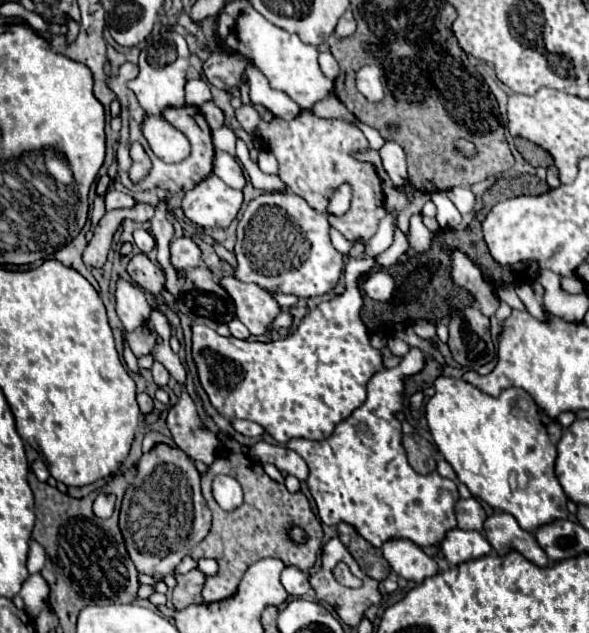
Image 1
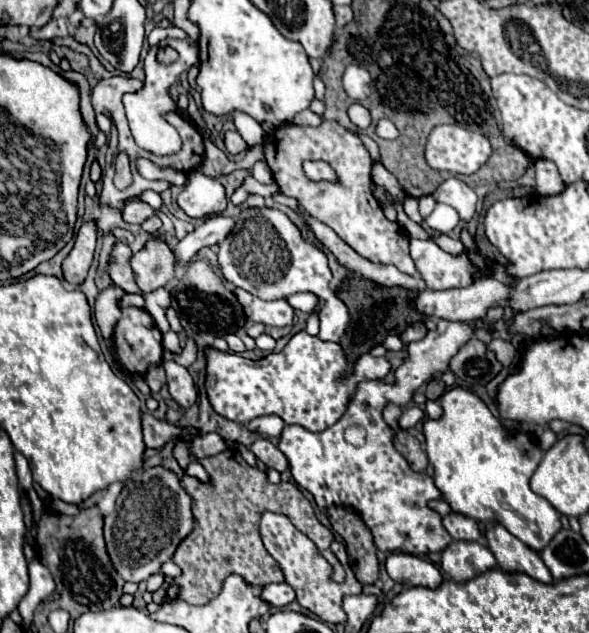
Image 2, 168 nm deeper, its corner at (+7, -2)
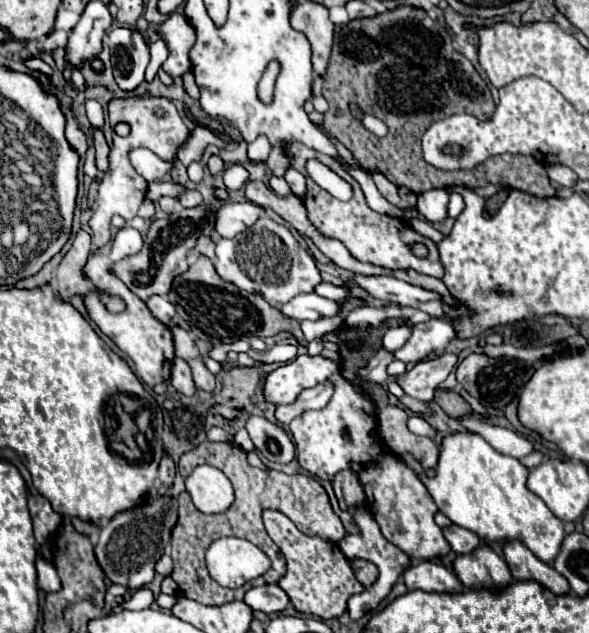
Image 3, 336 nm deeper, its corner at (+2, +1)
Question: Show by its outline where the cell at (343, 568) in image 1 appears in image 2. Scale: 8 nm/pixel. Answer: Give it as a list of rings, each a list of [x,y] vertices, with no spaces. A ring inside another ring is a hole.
[[[226,449],[218,455],[198,459],[198,463],[202,463],[202,467],[208,471],[212,483],[202,485],[198,479],[188,475],[182,479],[184,489],[192,497],[194,529],[178,545],[172,557],[172,561],[182,569],[182,575],[170,581],[170,585],[178,587],[180,599],[192,605],[206,605],[220,593],[222,581],[228,573],[238,573],[256,587],[284,581],[278,563],[274,561],[274,557],[270,557],[258,533],[258,523],[264,511],[286,515],[294,523],[294,527],[306,533],[316,543],[320,553],[330,561],[330,565],[334,567],[332,579],[338,583],[344,579],[344,569],[330,551],[330,543],[334,541],[332,531],[316,519],[312,503],[294,483],[280,481],[278,485],[272,485],[266,479],[264,471],[260,471],[258,467],[250,467],[236,449]]]

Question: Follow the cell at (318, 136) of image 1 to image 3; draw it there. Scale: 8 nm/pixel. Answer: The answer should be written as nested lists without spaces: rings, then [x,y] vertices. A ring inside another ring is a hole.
[[[291,142],[287,146],[287,156],[289,156],[289,162],[291,162],[291,168],[299,170],[305,178],[307,178],[307,192],[303,196],[303,204],[307,208],[307,214],[309,214],[309,220],[321,230],[321,234],[329,236],[329,238],[337,238],[341,240],[347,250],[361,262],[369,262],[369,264],[377,264],[377,266],[387,266],[387,268],[413,268],[421,274],[429,274],[429,276],[435,276],[435,278],[441,278],[443,276],[443,266],[437,258],[437,248],[435,248],[435,242],[431,242],[429,238],[423,238],[421,234],[417,234],[415,230],[411,228],[405,228],[409,226],[405,220],[399,220],[399,218],[391,218],[391,216],[385,216],[385,214],[379,214],[379,212],[373,212],[369,206],[367,206],[367,200],[365,200],[365,194],[359,186],[359,182],[345,170],[345,166],[337,160],[337,158],[331,158],[331,156],[323,156],[323,154],[317,154],[313,152],[311,148],[299,144],[299,142]],[[309,158],[319,158],[323,164],[327,164],[329,168],[333,168],[341,178],[345,178],[351,186],[353,186],[353,198],[347,200],[347,202],[341,202],[337,198],[333,198],[329,192],[321,190],[307,174],[305,170],[305,162]],[[411,244],[423,244],[427,246],[429,254],[425,258],[419,258],[411,252]]]

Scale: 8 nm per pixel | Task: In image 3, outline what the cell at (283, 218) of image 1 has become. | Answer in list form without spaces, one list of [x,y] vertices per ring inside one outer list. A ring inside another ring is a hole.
[[[261,216],[249,230],[233,240],[221,238],[217,242],[217,272],[223,280],[241,290],[261,294],[267,302],[289,302],[301,292],[313,292],[323,282],[313,256],[295,240],[289,228],[277,224],[269,216]]]

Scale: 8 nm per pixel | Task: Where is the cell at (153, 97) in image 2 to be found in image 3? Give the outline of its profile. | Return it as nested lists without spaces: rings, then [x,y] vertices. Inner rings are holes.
[[[173,12],[161,24],[159,34],[167,42],[167,48],[169,48],[169,58],[165,60],[163,70],[173,78],[183,76],[187,70],[191,70],[189,50],[195,44],[195,30],[191,28],[191,24],[185,20],[183,14]]]

